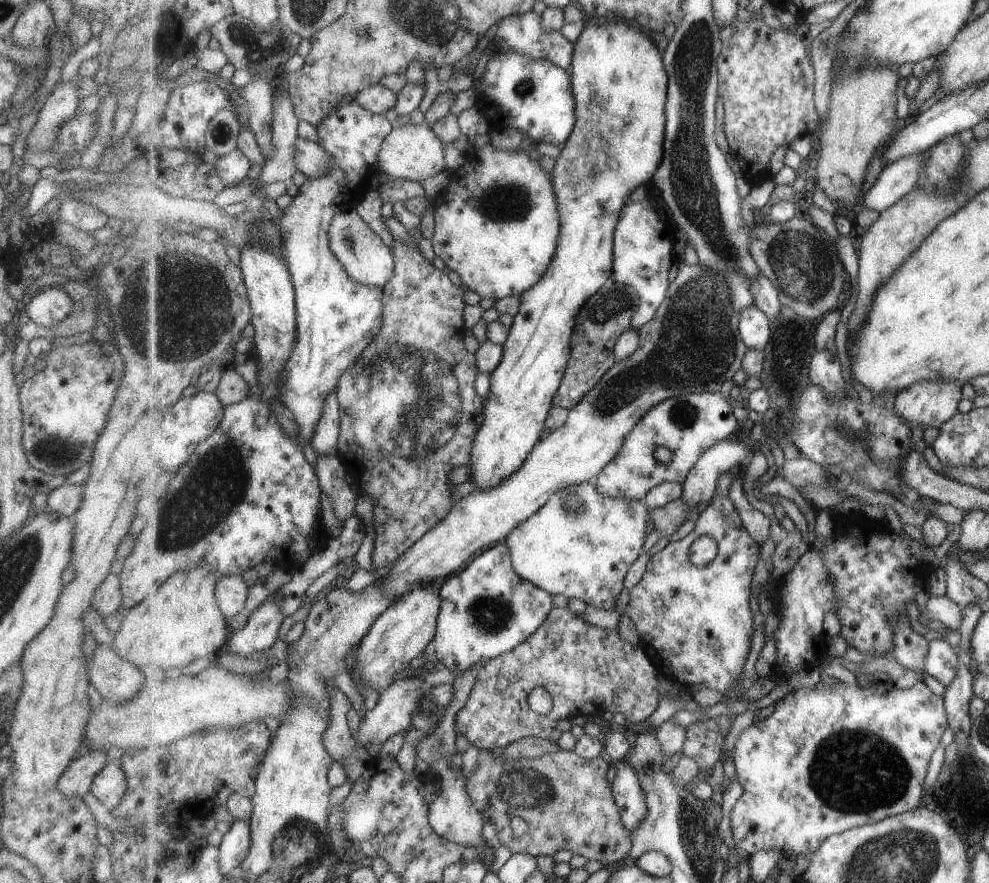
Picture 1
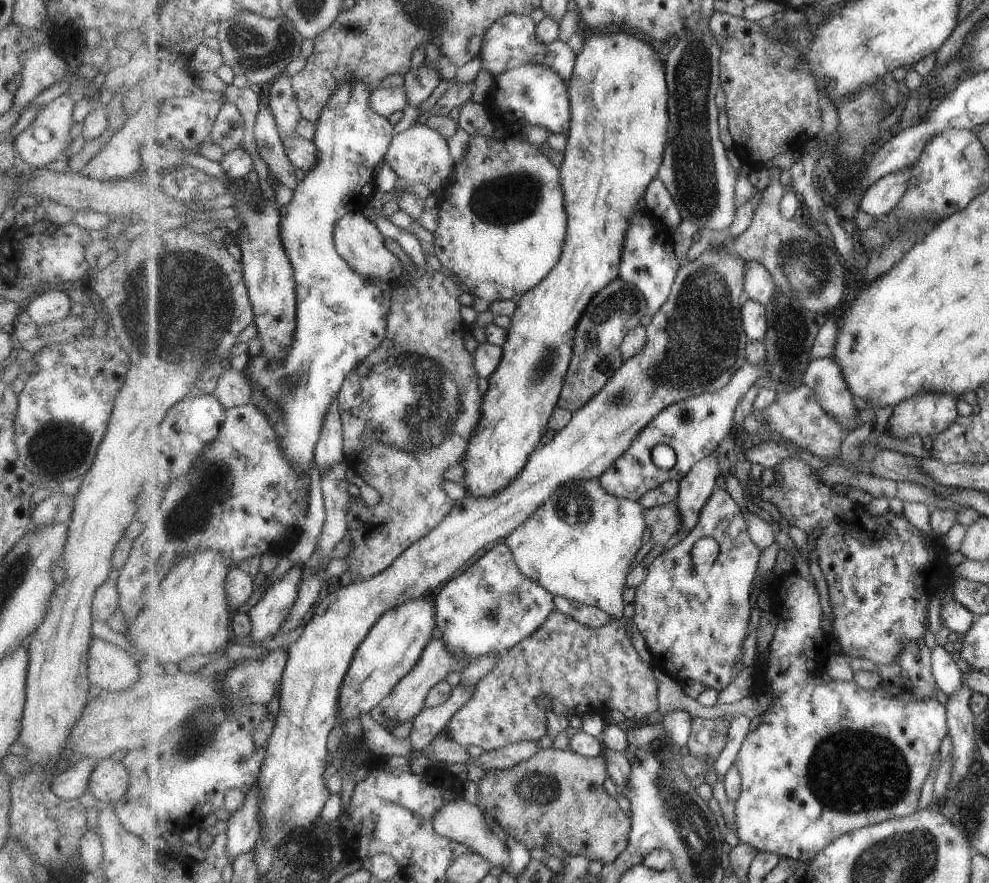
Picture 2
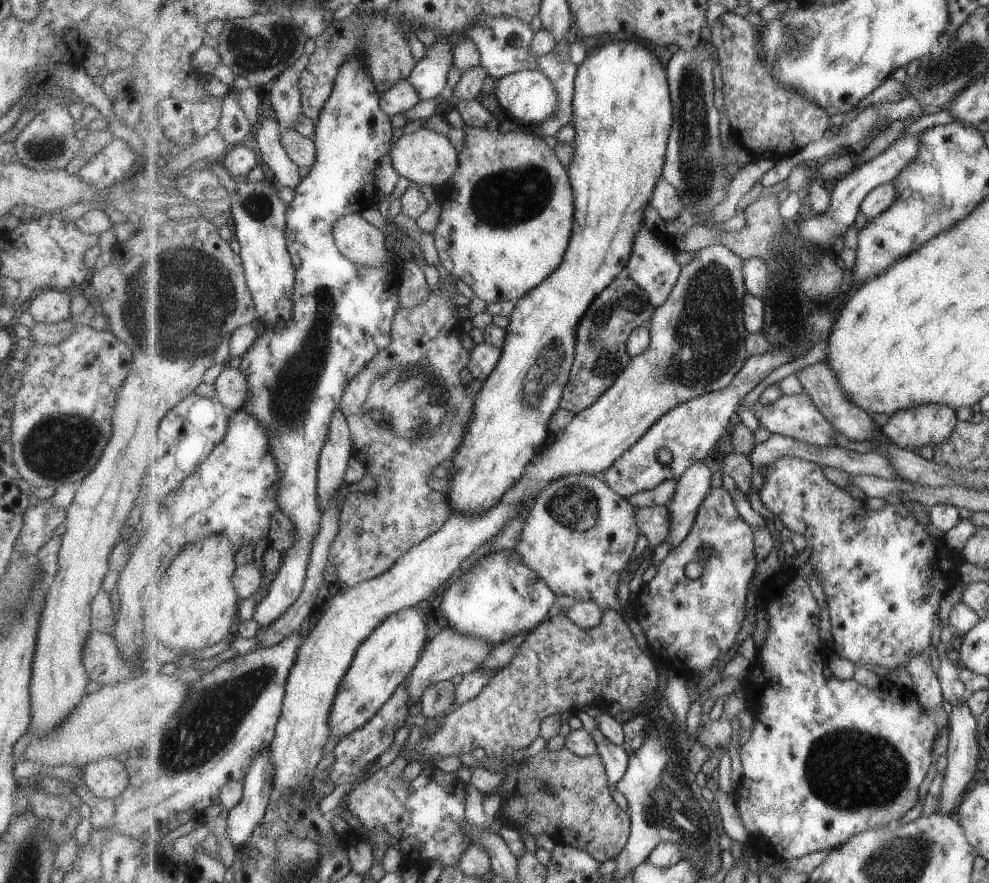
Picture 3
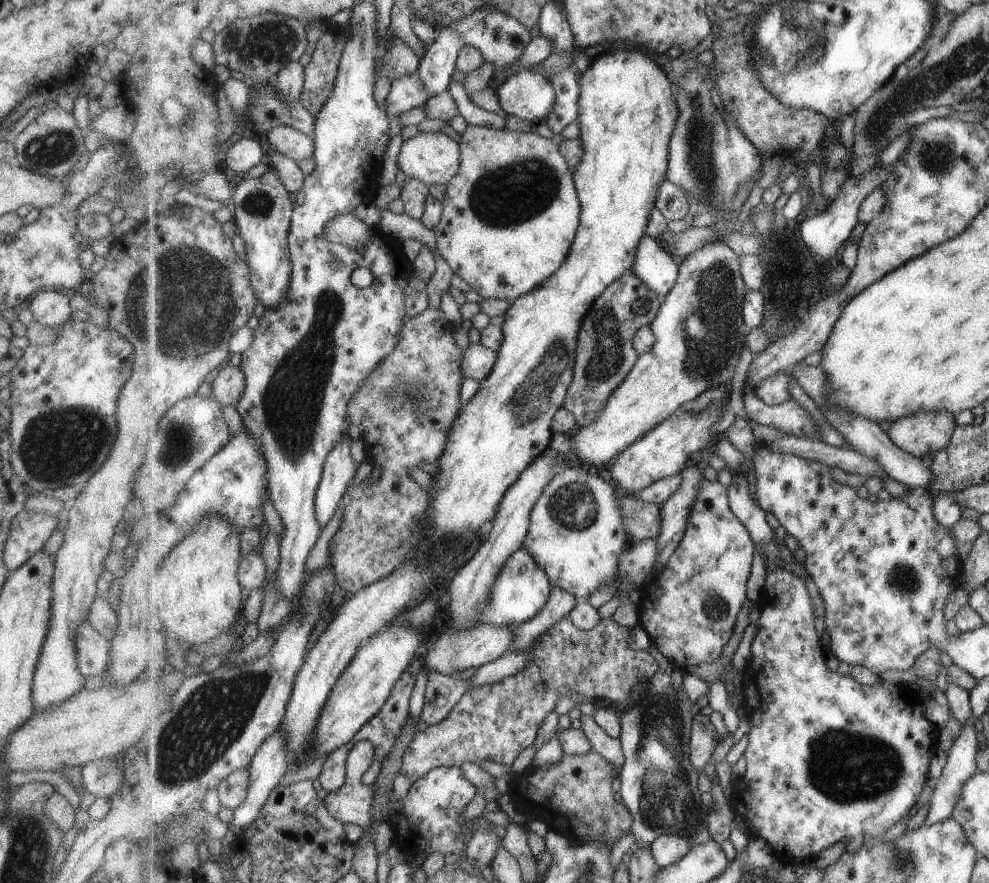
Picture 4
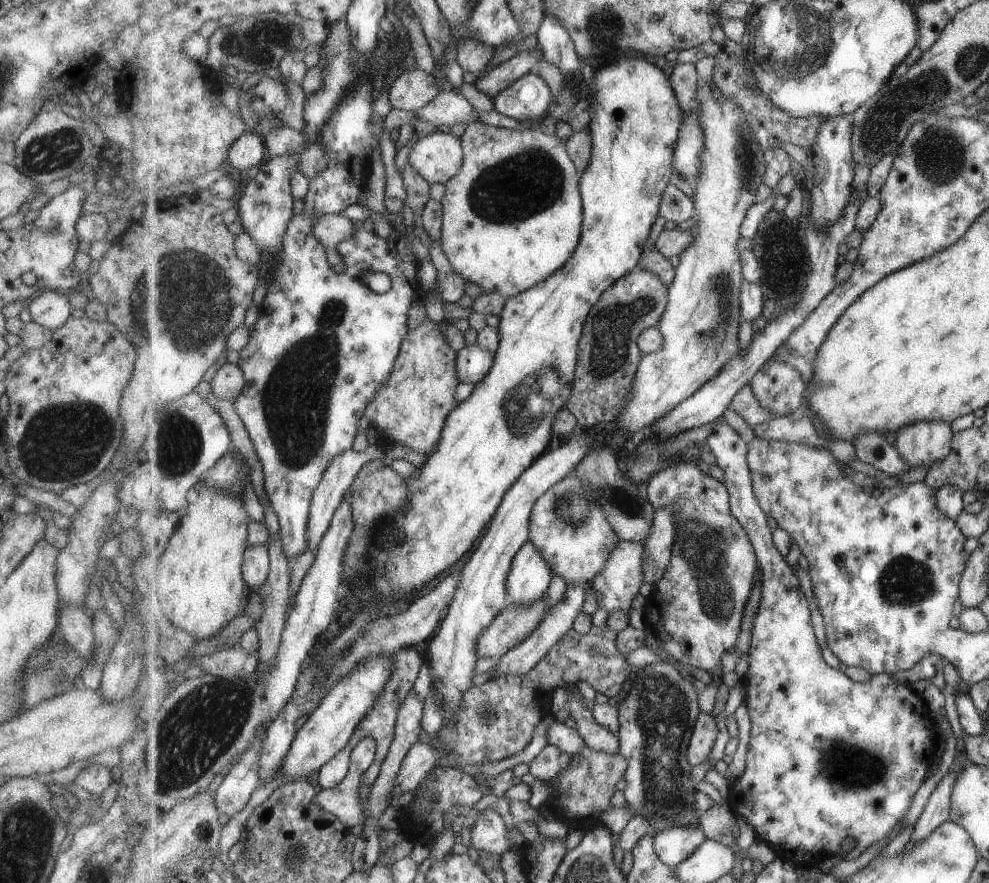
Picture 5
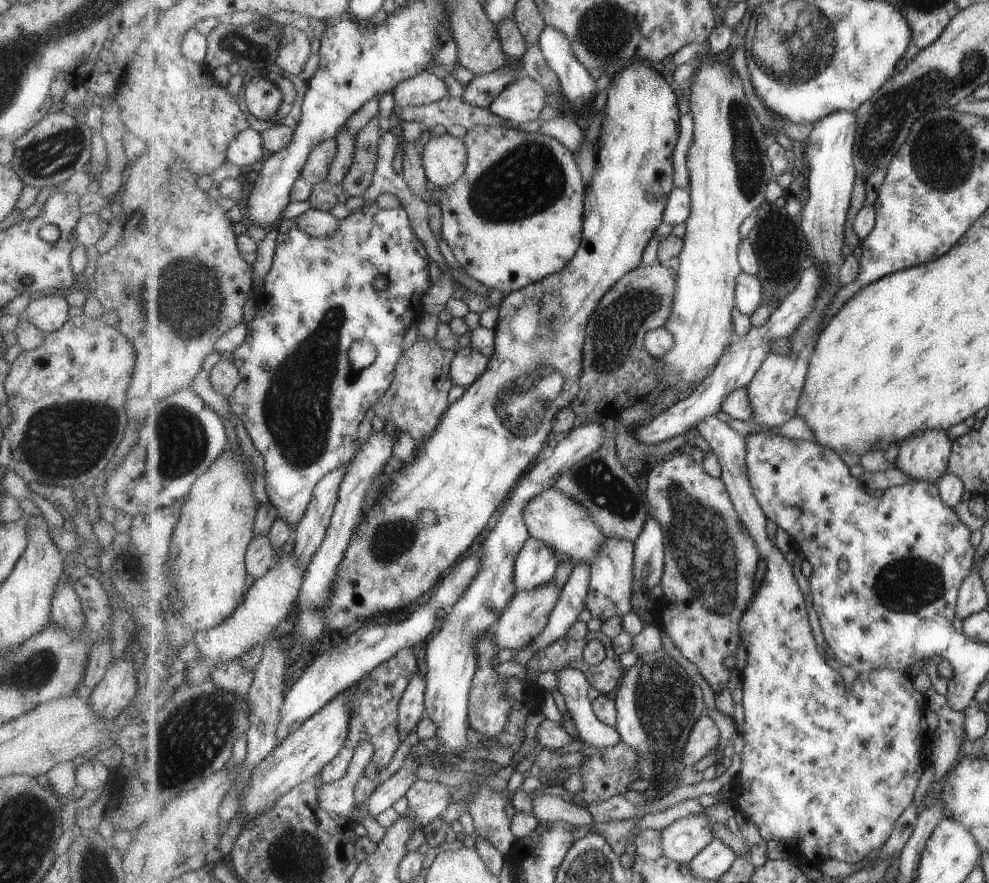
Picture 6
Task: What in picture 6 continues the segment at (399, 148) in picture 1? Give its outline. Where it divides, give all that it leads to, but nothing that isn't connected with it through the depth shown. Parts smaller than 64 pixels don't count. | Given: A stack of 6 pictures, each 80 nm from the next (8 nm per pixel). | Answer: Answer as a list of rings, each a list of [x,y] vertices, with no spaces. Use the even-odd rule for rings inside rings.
[[[451,134],[433,137],[423,150],[423,168],[428,180],[437,187],[455,184],[467,169],[467,146]]]

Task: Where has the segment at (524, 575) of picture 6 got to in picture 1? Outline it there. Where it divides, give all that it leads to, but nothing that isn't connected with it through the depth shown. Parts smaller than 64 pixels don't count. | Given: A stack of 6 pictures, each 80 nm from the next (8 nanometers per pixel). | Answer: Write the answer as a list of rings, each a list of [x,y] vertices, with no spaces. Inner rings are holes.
[[[500,542],[468,564],[458,576],[448,578],[438,585],[442,608],[438,618],[438,628],[432,644],[435,647],[438,662],[454,676],[483,665],[507,652],[518,648],[529,636],[532,636],[541,624],[547,620],[549,612],[555,607],[553,596],[533,582],[524,580],[515,572],[509,546]]]

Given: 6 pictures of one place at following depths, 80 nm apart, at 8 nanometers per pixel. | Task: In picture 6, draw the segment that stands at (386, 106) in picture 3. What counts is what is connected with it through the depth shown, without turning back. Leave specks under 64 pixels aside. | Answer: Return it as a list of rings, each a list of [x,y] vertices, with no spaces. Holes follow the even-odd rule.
[[[426,71],[397,84],[392,95],[396,108],[421,107],[433,104],[433,102],[448,96],[449,86],[445,84],[443,78]]]

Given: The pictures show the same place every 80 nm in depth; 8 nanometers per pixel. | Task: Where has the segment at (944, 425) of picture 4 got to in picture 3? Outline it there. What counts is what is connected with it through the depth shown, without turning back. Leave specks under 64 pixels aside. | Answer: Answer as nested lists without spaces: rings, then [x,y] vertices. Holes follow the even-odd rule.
[[[930,403],[919,404],[914,408],[895,412],[881,430],[894,445],[918,452],[921,447],[931,445],[934,448],[937,444],[945,442],[951,436],[951,432],[954,431],[955,424],[958,424],[955,409],[951,408],[949,404]]]

